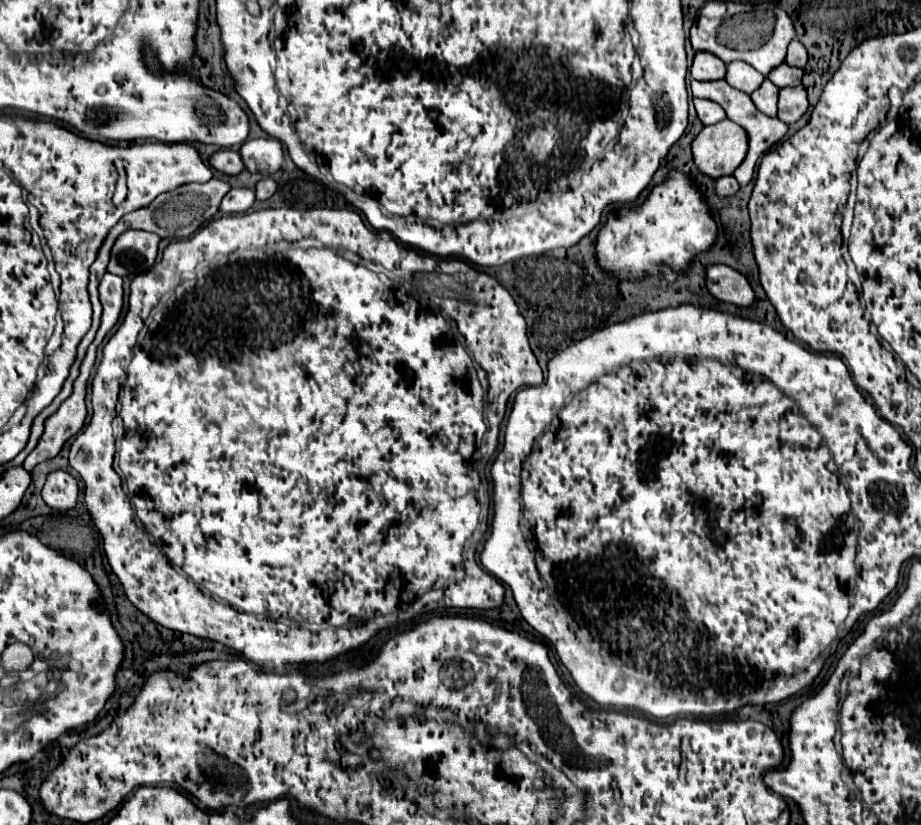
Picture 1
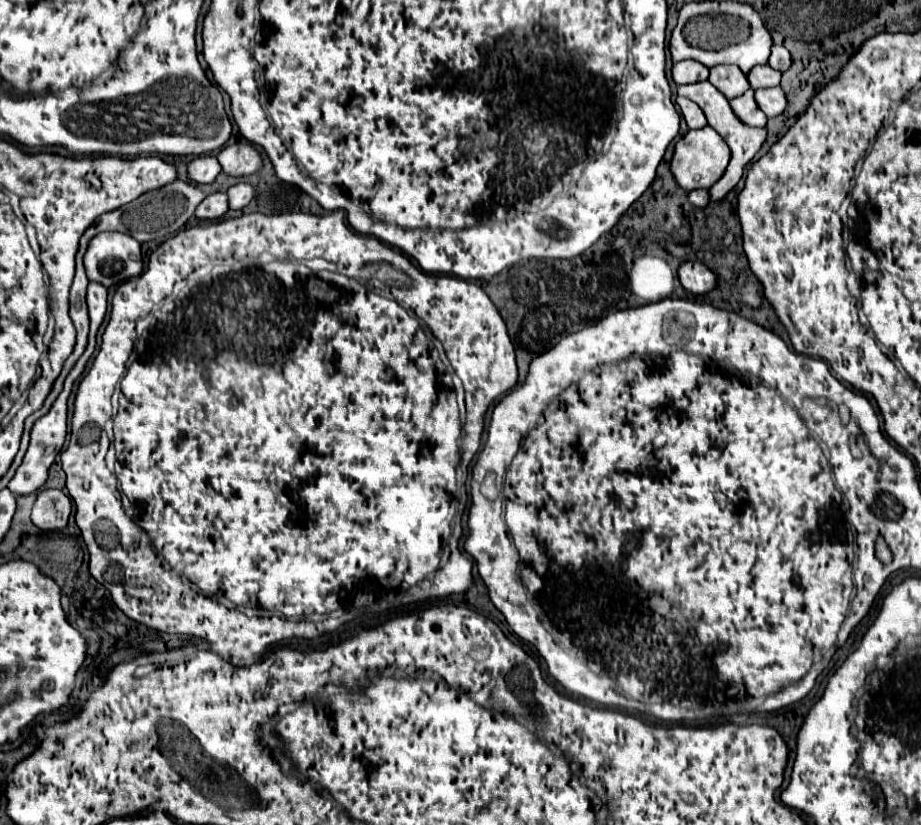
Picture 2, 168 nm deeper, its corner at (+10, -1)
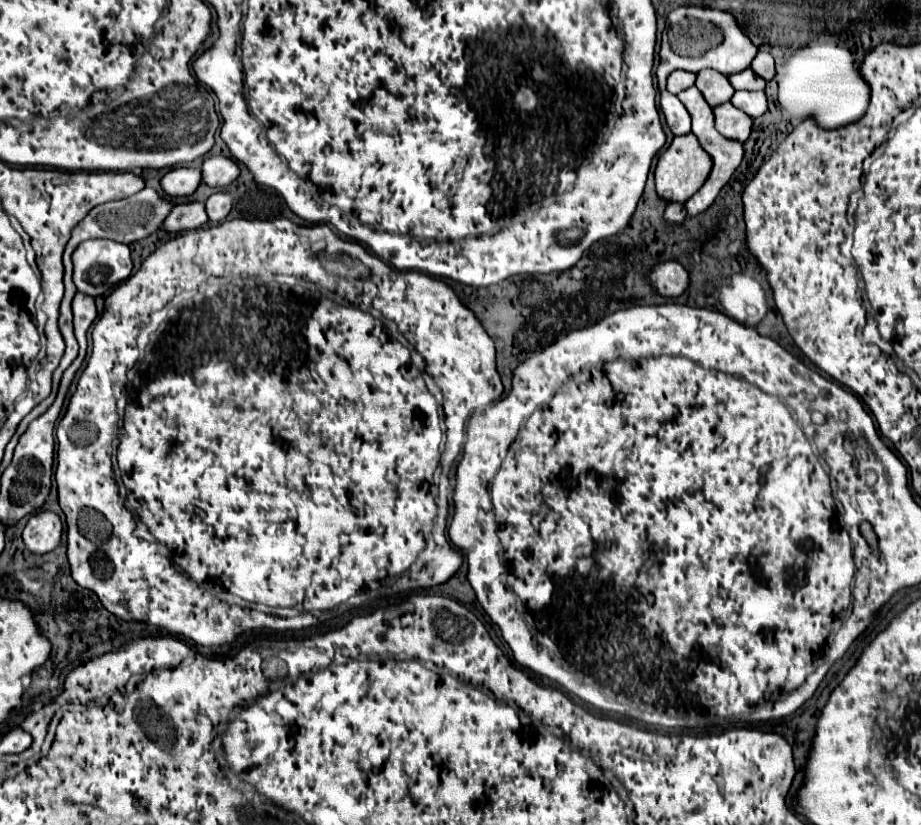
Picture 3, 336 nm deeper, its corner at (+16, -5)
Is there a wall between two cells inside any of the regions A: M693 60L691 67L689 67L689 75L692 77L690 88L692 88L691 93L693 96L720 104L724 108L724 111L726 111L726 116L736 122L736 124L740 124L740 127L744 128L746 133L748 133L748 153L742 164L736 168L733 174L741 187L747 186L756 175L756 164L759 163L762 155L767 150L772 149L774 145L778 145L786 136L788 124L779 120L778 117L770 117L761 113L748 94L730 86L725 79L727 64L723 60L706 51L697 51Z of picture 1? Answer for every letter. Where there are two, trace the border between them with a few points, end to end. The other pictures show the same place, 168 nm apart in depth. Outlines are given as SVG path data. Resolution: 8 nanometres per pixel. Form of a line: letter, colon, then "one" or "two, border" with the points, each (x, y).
A: two, border (692, 79), (708, 80), (724, 79)

